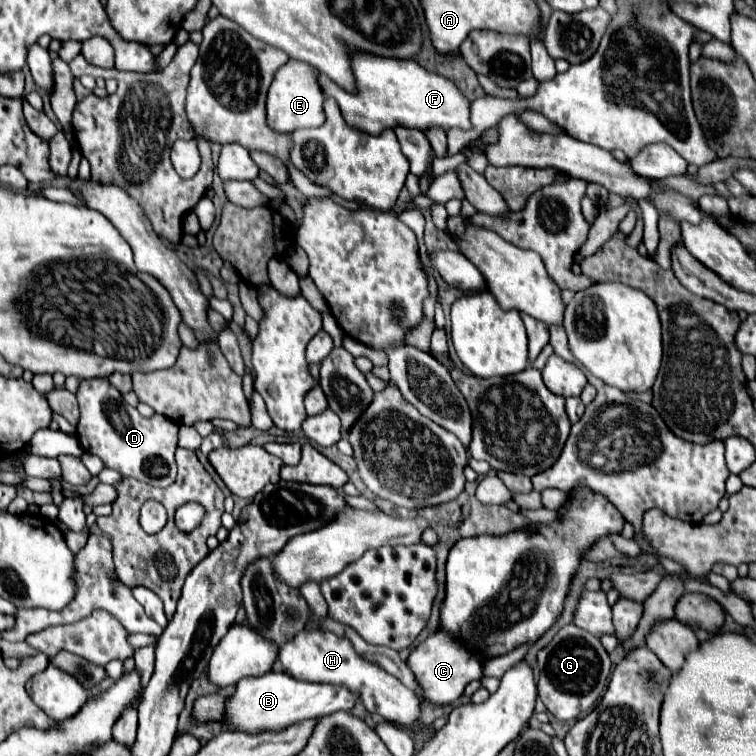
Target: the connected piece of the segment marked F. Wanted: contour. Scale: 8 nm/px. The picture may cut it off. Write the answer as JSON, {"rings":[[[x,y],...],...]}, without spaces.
{"rings":[[[351,53],[351,71],[355,77],[355,91],[341,91],[337,83],[327,79],[323,73],[317,73],[317,81],[325,97],[333,97],[339,103],[343,119],[353,129],[365,133],[381,133],[389,127],[411,127],[427,129],[431,125],[449,129],[471,129],[469,121],[469,101],[455,87],[453,81],[435,75],[411,59],[389,59],[373,53]]]}

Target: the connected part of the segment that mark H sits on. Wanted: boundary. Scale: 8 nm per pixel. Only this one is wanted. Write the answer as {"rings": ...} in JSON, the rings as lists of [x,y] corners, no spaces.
{"rings":[[[319,629],[301,631],[279,649],[279,661],[283,665],[283,671],[299,681],[345,685],[353,693],[359,693],[361,703],[367,707],[367,711],[379,713],[393,725],[411,727],[419,721],[421,699],[411,693],[397,677],[387,675],[385,669],[363,661],[363,657],[359,657],[351,643],[347,643],[343,637],[337,637],[333,633],[319,633]]]}

